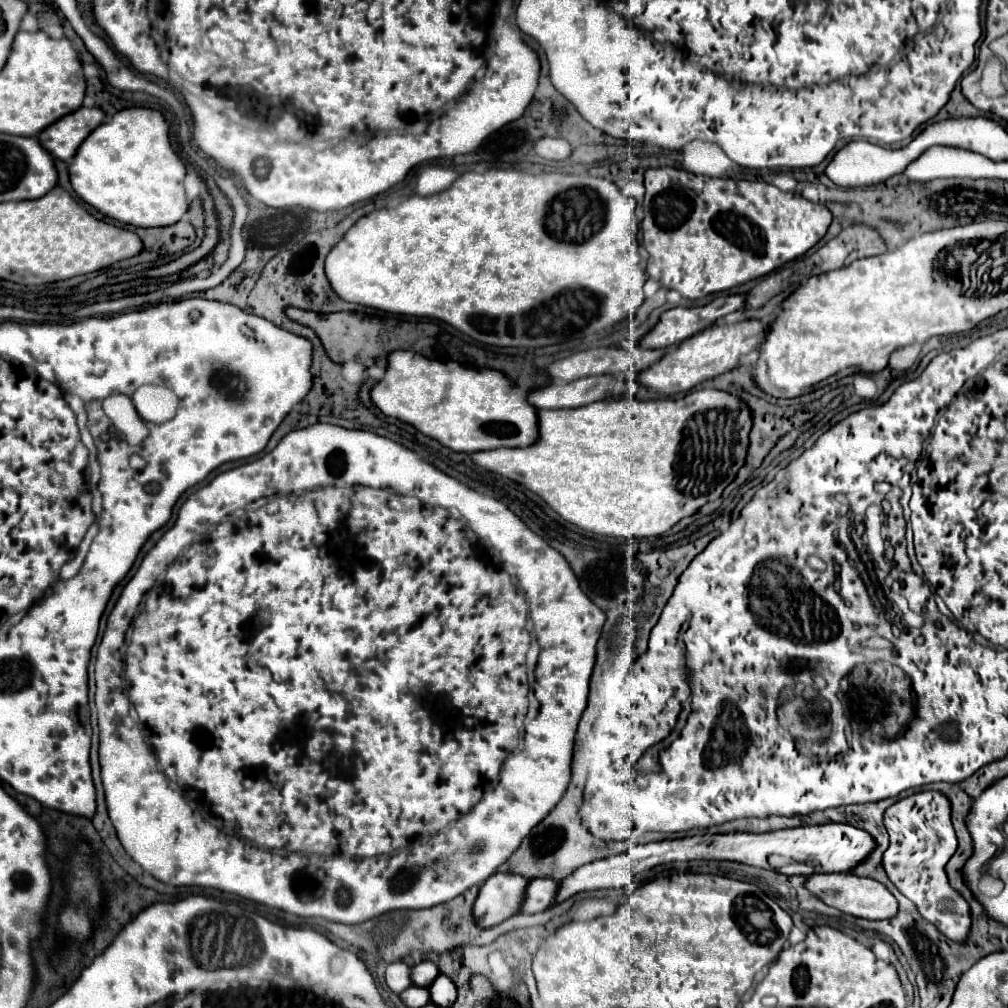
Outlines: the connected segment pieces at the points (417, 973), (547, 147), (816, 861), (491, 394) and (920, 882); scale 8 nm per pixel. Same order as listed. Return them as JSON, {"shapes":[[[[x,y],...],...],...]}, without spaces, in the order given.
{"shapes":[[[[420,962],[420,964],[412,966],[412,984],[414,986],[428,988],[432,984],[432,980],[436,980],[436,976],[438,976],[438,968],[432,962]]],[[[540,138],[534,146],[534,152],[548,160],[566,160],[572,148],[566,140],[560,140],[560,138]]],[[[830,822],[820,826],[800,826],[800,828],[776,830],[764,834],[750,834],[750,832],[704,834],[704,836],[686,836],[676,840],[654,842],[652,866],[674,862],[674,860],[730,860],[756,868],[776,870],[786,876],[810,876],[818,872],[852,872],[874,850],[876,850],[876,840],[862,828]]],[[[396,350],[388,356],[386,374],[382,380],[374,384],[370,390],[370,398],[374,406],[378,406],[386,416],[412,424],[422,434],[438,440],[446,448],[454,452],[478,452],[478,450],[494,450],[494,448],[514,448],[536,442],[536,408],[526,402],[526,396],[512,392],[510,380],[490,368],[466,368],[458,362],[440,362],[424,358],[416,352]]],[[[936,790],[918,792],[892,804],[884,812],[884,824],[890,834],[890,848],[884,854],[884,870],[894,886],[916,904],[918,912],[928,922],[932,922],[948,940],[962,944],[970,936],[972,914],[964,896],[948,884],[944,870],[958,847],[950,812],[950,800]]]]}

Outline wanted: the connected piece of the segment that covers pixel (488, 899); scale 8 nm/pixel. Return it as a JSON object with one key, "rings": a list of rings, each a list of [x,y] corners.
{"rings":[[[492,874],[480,886],[480,894],[472,908],[476,924],[480,928],[492,928],[516,914],[516,908],[520,908],[520,900],[524,898],[524,884],[528,884],[528,880],[522,876]]]}

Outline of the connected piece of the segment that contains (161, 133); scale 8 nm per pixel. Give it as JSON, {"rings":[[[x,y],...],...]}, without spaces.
{"rings":[[[124,108],[102,122],[78,148],[70,166],[74,192],[98,212],[132,226],[176,224],[188,210],[182,180],[186,166],[170,146],[168,126],[160,112]]]}

